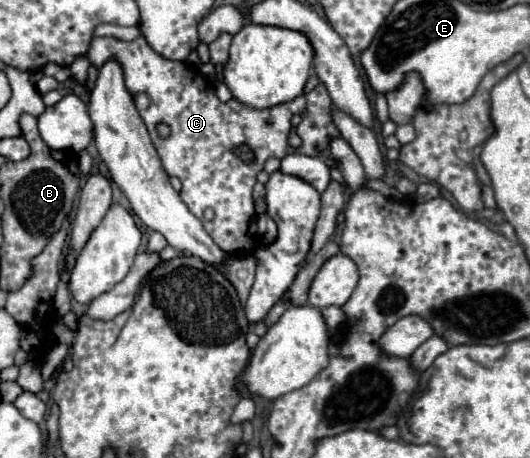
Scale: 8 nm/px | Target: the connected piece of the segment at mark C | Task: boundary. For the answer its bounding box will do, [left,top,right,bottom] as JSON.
[88,37,340,255]

